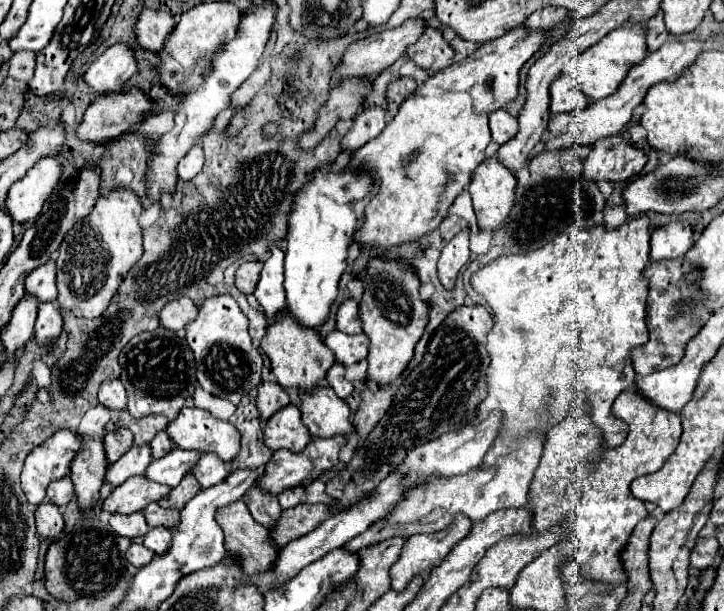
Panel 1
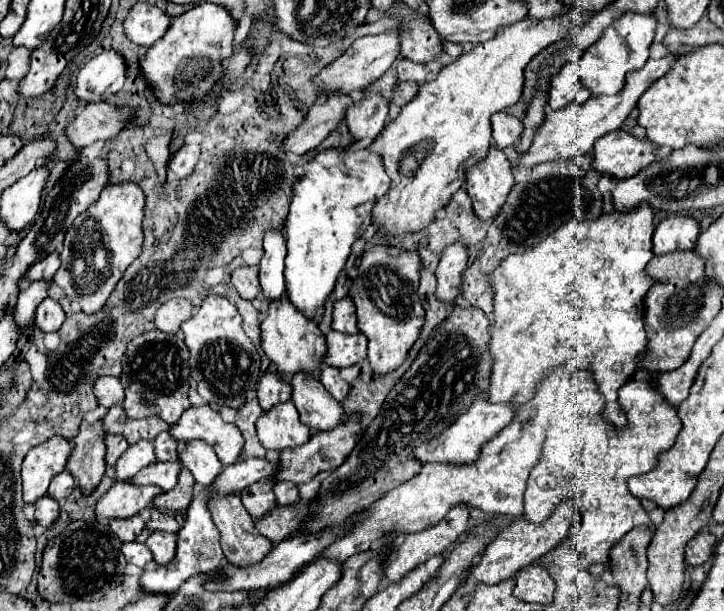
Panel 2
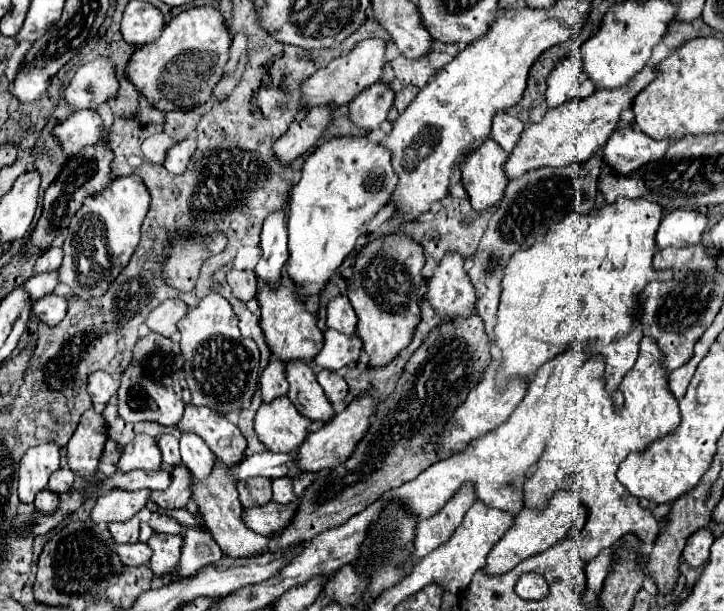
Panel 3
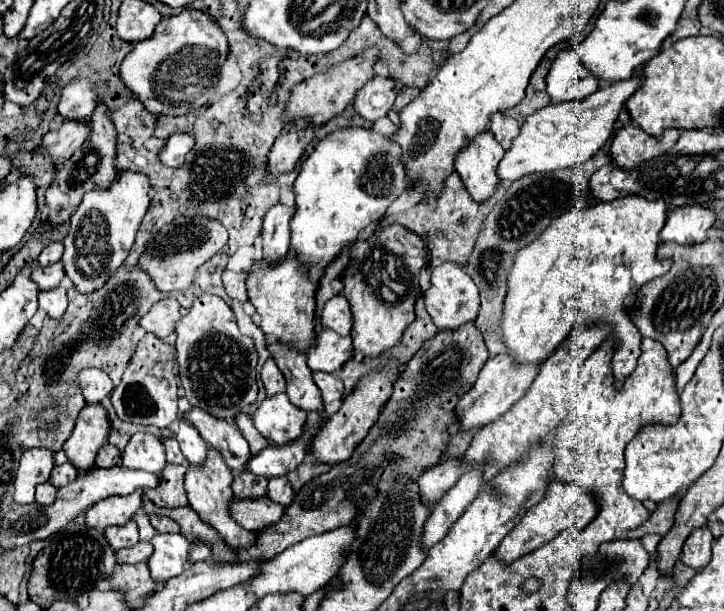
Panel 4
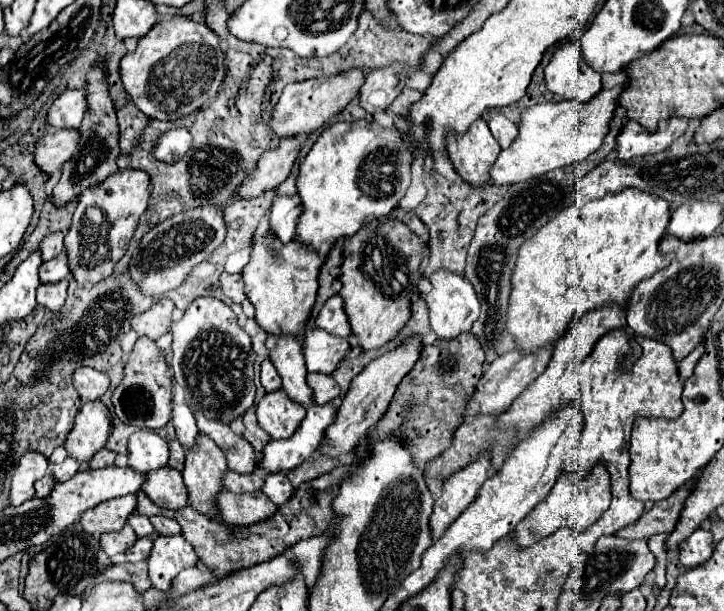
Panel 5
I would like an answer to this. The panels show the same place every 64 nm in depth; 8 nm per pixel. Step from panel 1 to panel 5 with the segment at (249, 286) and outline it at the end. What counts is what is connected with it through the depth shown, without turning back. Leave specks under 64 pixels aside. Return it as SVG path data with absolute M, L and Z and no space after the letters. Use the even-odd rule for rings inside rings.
M222 272L220 284L222 284L222 292L224 292L232 302L238 302L238 304L240 304L240 302L246 300L242 274L228 274L228 272Z

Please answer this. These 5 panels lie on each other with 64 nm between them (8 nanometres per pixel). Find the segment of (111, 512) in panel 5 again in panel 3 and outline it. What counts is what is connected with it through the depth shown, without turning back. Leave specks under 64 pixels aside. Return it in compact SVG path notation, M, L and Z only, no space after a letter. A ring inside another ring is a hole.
M112 490L100 500L96 500L90 520L94 524L110 524L110 522L126 522L132 518L138 510L146 506L150 498L150 490L138 490L138 492L122 492L122 490Z

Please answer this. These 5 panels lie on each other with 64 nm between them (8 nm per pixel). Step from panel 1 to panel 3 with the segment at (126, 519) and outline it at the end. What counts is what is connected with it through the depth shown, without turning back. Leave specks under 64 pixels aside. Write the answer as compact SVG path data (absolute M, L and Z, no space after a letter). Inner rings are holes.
M134 516L126 522L112 522L108 524L108 530L116 544L134 544L138 542L138 532L140 532L140 520Z

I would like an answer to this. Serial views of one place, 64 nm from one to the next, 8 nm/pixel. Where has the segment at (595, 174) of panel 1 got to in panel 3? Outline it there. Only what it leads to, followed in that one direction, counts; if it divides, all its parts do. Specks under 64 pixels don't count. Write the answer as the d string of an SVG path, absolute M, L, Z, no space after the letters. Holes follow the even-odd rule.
M616 128L614 134L610 136L610 140L602 146L602 150L604 150L604 162L608 166L612 166L616 174L626 176L626 174L634 172L636 168L640 168L640 166L644 166L648 162L654 162L660 156L664 156L664 152L668 150L668 144L670 144L670 140L652 140L650 136L646 136L638 128Z

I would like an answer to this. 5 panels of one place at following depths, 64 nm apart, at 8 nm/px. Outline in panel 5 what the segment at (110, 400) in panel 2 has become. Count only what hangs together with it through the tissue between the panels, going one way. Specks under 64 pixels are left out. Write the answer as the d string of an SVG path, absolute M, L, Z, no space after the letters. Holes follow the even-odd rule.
M78 368L72 374L72 384L80 398L86 400L98 400L110 386L110 380L104 372L98 372L94 368Z

